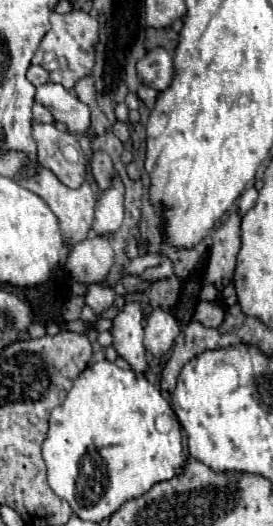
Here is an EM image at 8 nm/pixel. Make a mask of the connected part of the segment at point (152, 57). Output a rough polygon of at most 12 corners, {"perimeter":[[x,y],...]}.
{"perimeter":[[157,47],[139,63],[139,79],[163,91],[173,75],[171,53]]}

